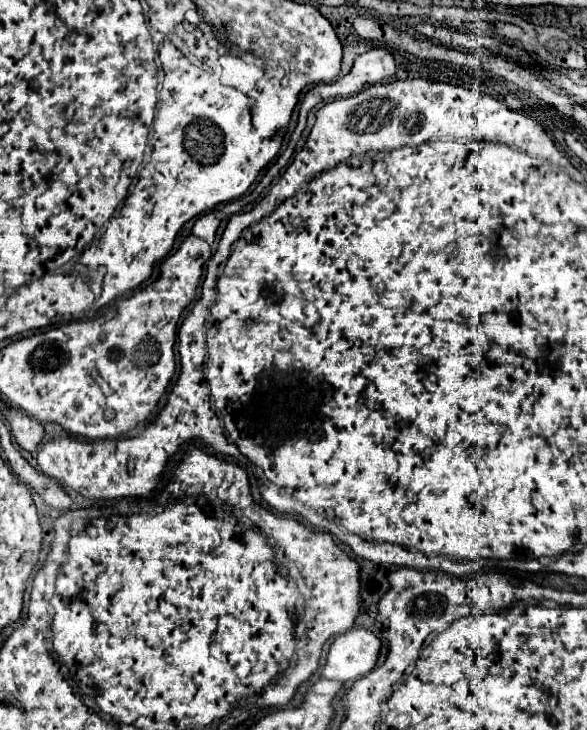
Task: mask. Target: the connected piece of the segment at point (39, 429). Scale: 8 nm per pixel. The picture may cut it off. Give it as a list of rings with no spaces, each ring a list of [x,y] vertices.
[[[22,411],[8,413],[8,423],[10,423],[10,429],[12,429],[12,433],[14,433],[14,437],[22,449],[26,449],[30,453],[38,449],[38,445],[44,439],[42,423],[30,419]]]

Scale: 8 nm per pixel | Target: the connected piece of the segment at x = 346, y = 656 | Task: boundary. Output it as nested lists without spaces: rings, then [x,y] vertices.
[[[350,629],[334,639],[322,671],[324,679],[356,681],[378,661],[380,639],[368,629]]]

